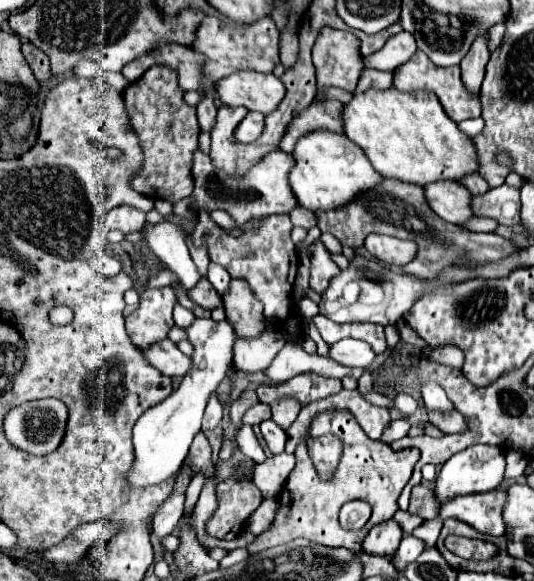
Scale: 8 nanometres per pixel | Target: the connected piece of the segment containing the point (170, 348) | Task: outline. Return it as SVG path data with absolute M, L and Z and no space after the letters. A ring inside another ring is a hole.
M170 339L160 341L142 353L162 375L184 377L186 371L190 371L190 357L184 355Z

